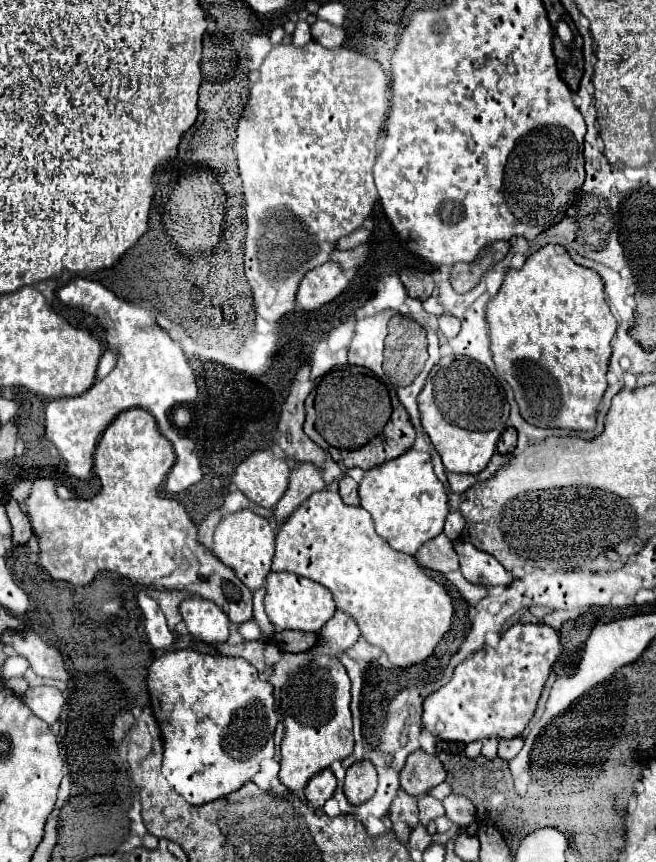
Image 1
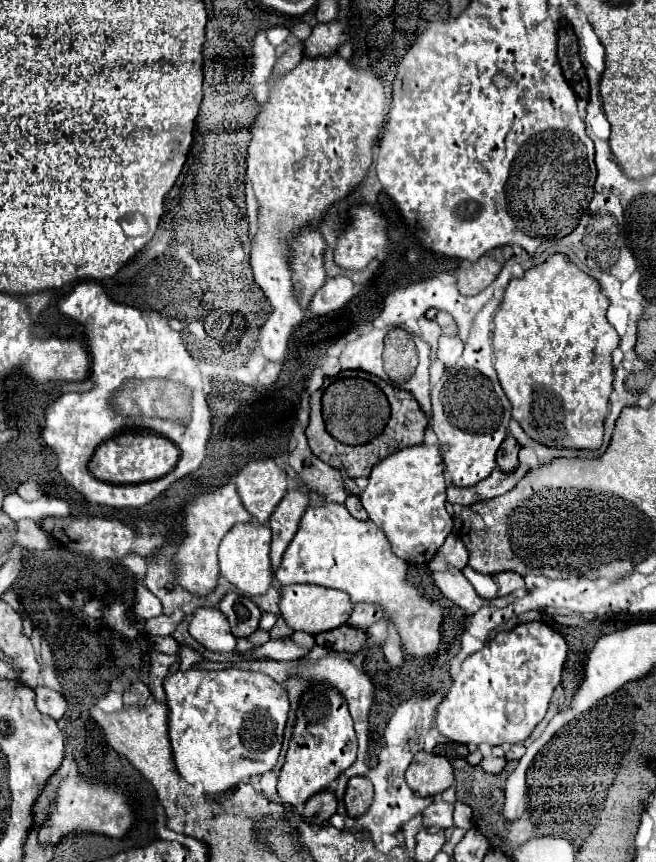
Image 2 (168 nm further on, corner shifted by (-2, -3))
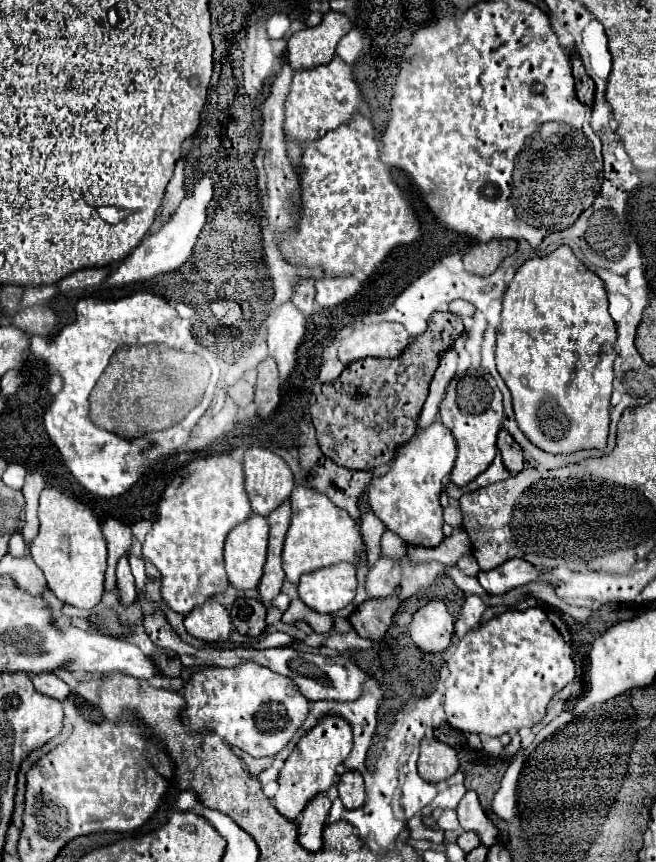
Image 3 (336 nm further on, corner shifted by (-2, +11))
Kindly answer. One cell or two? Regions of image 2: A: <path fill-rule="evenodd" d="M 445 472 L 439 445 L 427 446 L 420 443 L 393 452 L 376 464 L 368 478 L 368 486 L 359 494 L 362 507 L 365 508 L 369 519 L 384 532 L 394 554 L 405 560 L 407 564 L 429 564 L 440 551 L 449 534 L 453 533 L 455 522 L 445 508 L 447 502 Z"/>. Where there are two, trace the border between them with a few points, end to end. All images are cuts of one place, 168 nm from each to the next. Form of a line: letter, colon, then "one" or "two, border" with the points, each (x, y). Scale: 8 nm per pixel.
A: one

